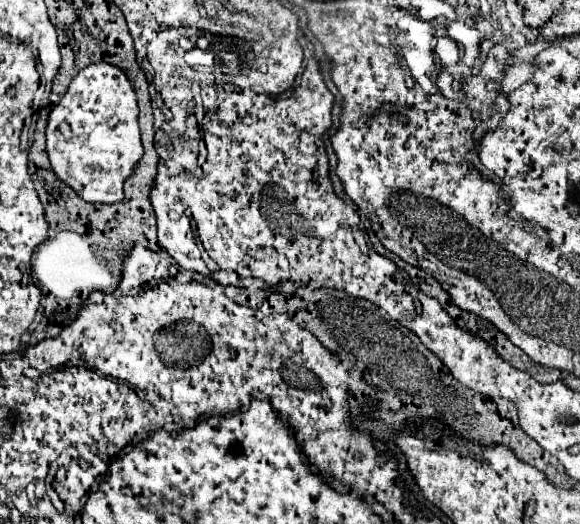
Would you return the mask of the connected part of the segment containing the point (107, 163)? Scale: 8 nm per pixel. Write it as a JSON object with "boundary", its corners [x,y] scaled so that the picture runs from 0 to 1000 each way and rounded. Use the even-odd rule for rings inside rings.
{"boundary":[[[157,122],[122,156],[116,179],[88,210],[81,294],[95,332],[147,385],[195,389],[212,382],[212,347],[247,298],[236,237],[236,187],[216,137],[195,122]]]}

